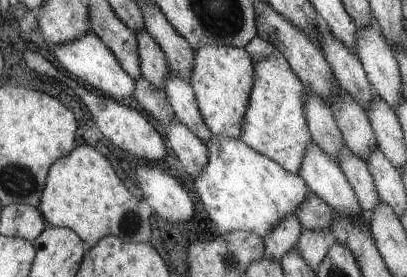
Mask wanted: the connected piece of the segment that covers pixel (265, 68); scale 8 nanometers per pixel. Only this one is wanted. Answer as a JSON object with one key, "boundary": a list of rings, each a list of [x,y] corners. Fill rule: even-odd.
{"boundary":[[[255,35],[245,46],[253,60],[255,84],[249,96],[249,106],[243,118],[241,139],[251,150],[267,156],[291,174],[298,174],[311,144],[312,136],[305,118],[305,85],[295,76],[283,53],[276,45]]]}

